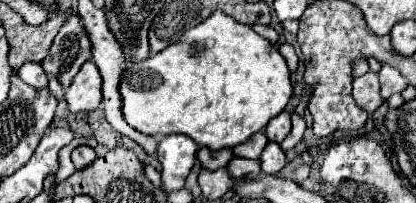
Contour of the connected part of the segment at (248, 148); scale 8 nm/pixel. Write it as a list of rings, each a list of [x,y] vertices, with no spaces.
[[[256,133],[256,135],[252,135],[246,143],[240,143],[238,147],[234,147],[232,151],[234,151],[234,155],[236,155],[236,157],[258,159],[258,157],[260,157],[260,153],[264,151],[266,143],[268,143],[266,135],[264,135],[264,133]]]

